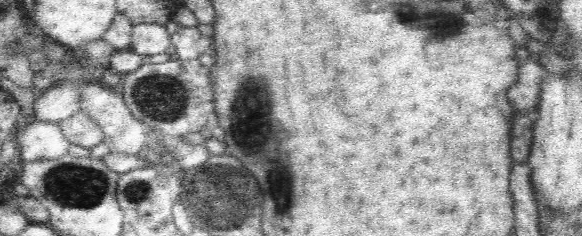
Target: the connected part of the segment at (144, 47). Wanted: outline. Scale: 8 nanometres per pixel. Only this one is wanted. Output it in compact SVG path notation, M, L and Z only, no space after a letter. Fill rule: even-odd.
M158 23L133 25L129 49L138 55L158 55L168 50L170 45L171 34L164 25Z

